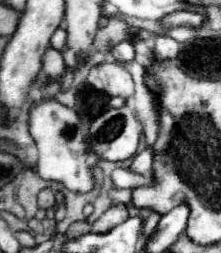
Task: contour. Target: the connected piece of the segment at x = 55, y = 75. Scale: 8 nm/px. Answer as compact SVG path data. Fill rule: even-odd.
M47 48L43 54L43 68L39 76L35 78L33 86L35 88L45 88L49 82L57 82L67 74L67 64L63 60L63 50L57 48Z

